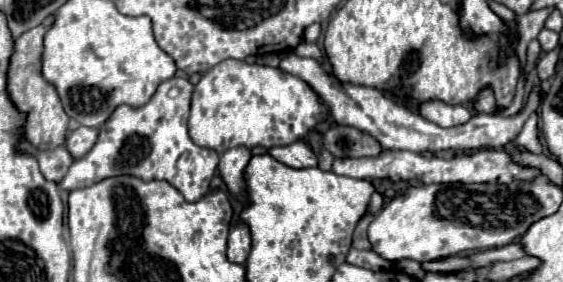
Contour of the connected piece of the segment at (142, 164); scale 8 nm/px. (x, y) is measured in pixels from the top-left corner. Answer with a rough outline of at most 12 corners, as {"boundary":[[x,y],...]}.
{"boundary":[[173,76],[115,108],[59,186],[167,180],[189,202],[219,156],[187,134],[193,88]]}

